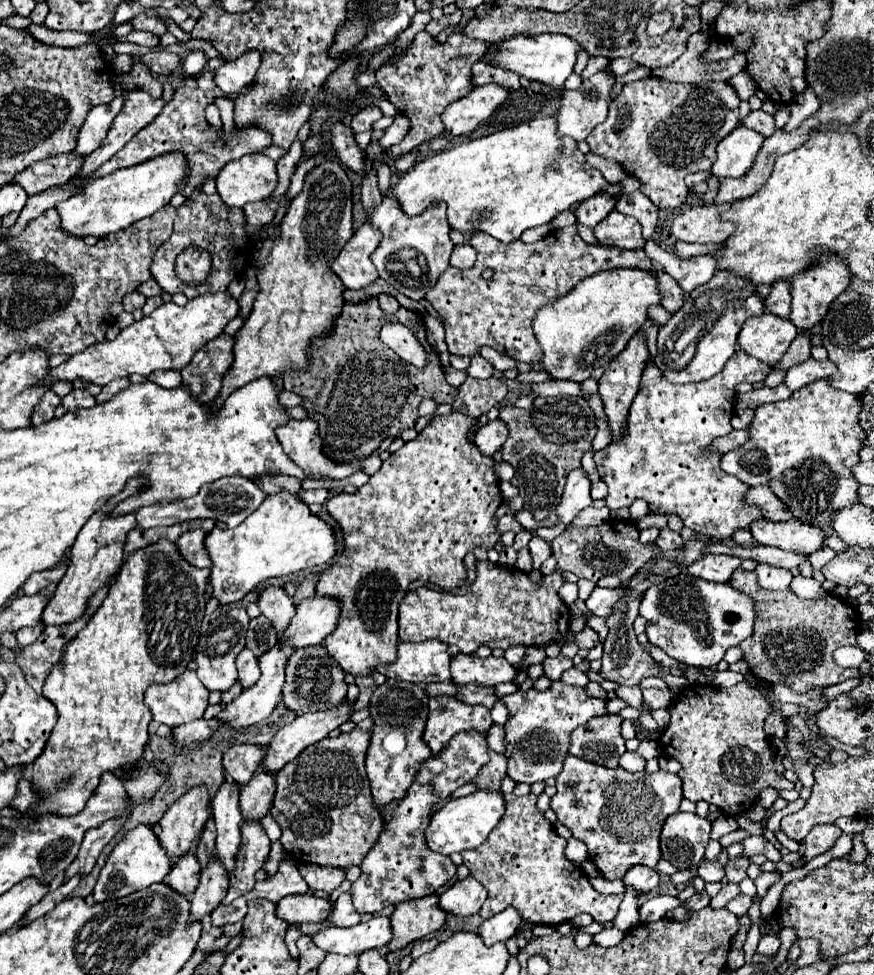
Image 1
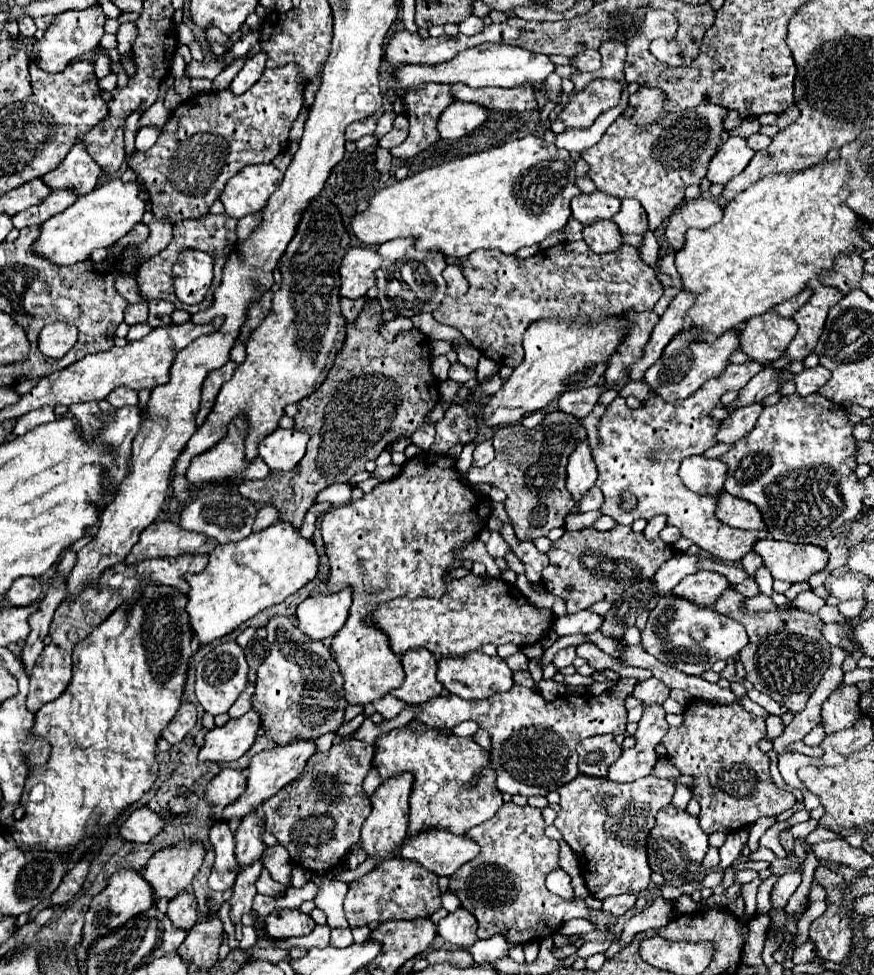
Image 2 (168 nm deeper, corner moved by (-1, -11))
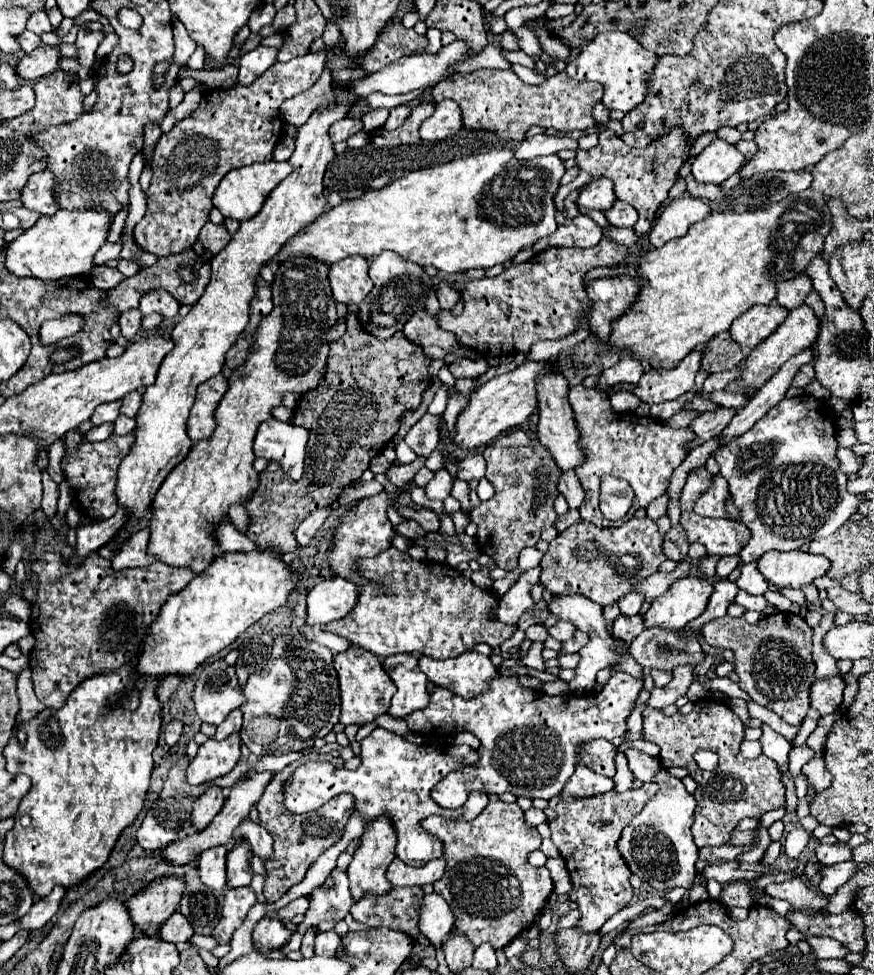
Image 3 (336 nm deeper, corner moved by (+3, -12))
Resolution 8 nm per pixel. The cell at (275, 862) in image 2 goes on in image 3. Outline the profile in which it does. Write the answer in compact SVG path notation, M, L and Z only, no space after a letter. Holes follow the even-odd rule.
M245 818L245 820L235 828L233 838L235 838L235 840L245 840L245 842L251 846L251 850L257 852L261 858L267 858L267 856L271 856L271 852L273 852L273 848L271 848L271 846L273 846L271 834L269 834L263 826L251 822L249 818Z

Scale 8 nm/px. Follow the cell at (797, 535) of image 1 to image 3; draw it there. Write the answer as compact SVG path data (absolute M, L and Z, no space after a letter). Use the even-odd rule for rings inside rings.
M793 550L793 552L767 552L761 560L757 560L757 566L769 584L775 584L779 588L801 590L815 578L825 576L831 564L825 556Z

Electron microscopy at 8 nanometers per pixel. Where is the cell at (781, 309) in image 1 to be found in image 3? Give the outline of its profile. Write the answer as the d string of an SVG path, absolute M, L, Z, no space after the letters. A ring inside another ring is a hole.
M807 274L795 276L793 280L785 280L781 284L777 284L777 302L781 306L785 306L787 310L797 308L803 304L805 296L813 290L813 284L809 280Z

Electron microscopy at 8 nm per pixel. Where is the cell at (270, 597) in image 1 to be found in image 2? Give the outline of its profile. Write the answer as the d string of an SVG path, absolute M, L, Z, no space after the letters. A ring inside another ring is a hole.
M273 615L267 623L267 641L271 647L269 657L265 663L257 669L257 683L255 683L255 697L253 707L257 711L263 711L263 729L275 743L289 743L293 739L317 739L329 731L337 731L343 723L343 713L347 707L345 691L343 691L343 679L341 671L329 651L321 641L309 639L303 631L297 629L297 625L291 621L291 617L285 615Z

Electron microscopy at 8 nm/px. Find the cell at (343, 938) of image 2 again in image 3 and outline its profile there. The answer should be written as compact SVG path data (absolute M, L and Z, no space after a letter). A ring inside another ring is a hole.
M329 930L329 932L319 932L315 938L315 954L317 956L335 956L339 950L341 938Z

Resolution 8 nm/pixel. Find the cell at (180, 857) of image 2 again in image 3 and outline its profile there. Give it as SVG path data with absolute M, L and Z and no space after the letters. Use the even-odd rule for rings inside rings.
M163 878L155 880L147 890L141 890L133 900L125 906L129 910L129 918L141 934L155 936L161 924L177 912L177 904L183 896L183 878Z

